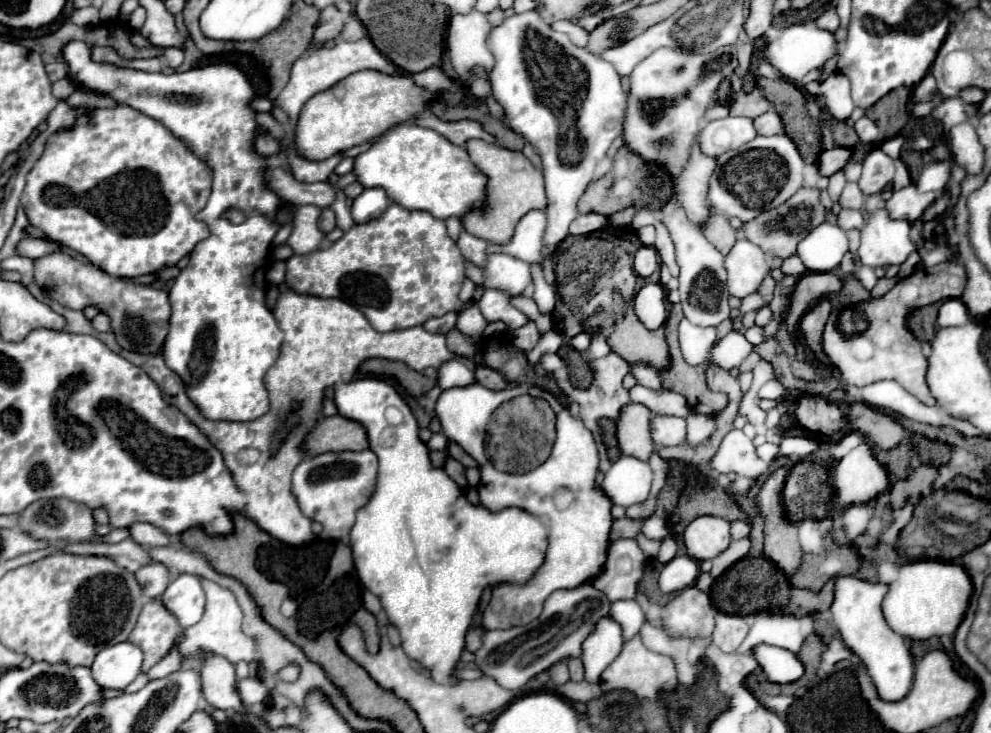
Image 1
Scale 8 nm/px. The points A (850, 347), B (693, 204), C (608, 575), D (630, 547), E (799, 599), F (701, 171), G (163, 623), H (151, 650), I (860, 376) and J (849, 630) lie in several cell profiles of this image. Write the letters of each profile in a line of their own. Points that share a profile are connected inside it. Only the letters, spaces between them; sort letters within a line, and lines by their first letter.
A I
B F
C D
E
G H
J

